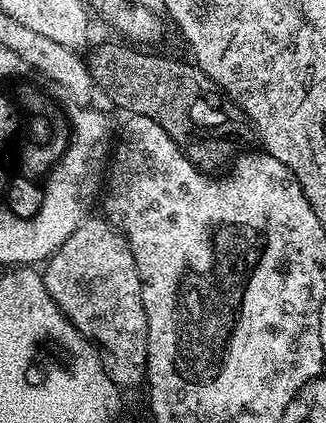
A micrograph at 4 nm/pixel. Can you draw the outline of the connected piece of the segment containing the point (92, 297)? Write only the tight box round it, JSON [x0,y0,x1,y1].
[41,216,148,388]

